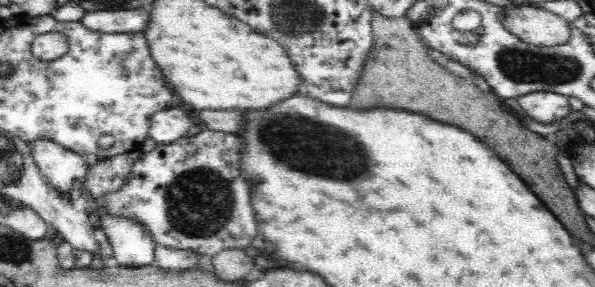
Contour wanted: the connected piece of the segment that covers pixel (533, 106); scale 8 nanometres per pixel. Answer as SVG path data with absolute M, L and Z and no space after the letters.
M552 91L529 92L518 97L517 101L524 112L543 124L554 122L571 112L566 96Z

